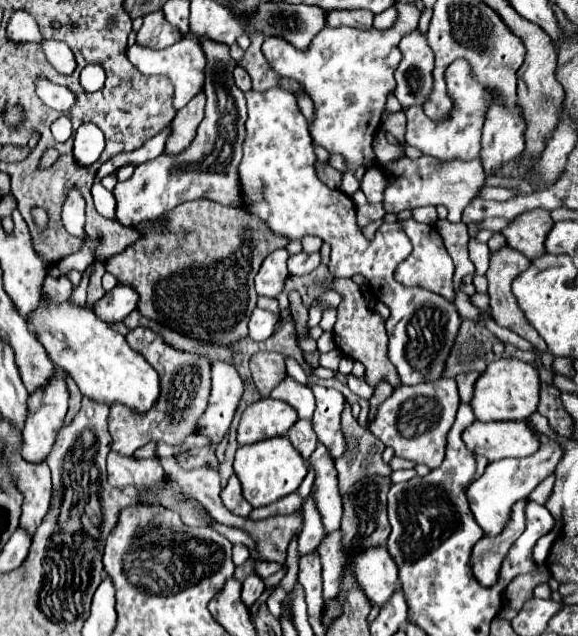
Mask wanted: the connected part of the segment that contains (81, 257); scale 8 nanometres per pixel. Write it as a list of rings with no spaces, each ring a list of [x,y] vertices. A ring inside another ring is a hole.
[[[86,238],[82,249],[76,254],[69,255],[58,263],[58,267],[62,272],[62,276],[66,276],[67,272],[75,269],[83,273],[89,265],[94,262],[94,251],[99,245],[99,240],[94,238]]]

